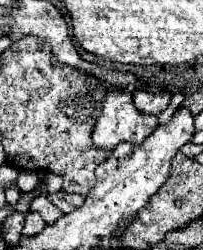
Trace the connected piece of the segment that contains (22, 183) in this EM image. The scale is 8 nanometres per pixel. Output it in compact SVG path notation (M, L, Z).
M21 171L17 179L17 186L23 193L28 193L34 190L39 182L37 173L29 173L29 171Z

